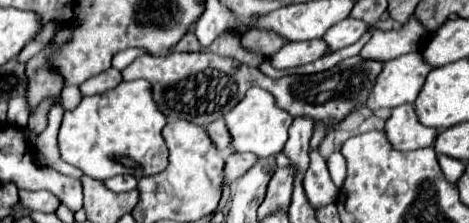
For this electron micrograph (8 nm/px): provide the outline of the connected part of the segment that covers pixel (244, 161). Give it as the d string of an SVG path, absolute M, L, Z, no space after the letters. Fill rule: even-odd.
M229 154L225 158L225 168L223 168L223 186L229 186L233 180L237 180L241 174L245 174L253 164L255 164L255 156L241 156L241 154Z

